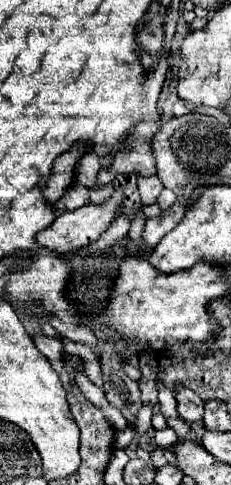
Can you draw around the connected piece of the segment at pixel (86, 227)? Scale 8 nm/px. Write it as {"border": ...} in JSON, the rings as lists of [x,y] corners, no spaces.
{"border":[[[115,190],[115,194],[111,196],[111,200],[105,202],[105,204],[101,204],[101,206],[87,204],[87,206],[81,206],[81,208],[77,208],[73,212],[61,212],[61,214],[55,216],[55,220],[53,220],[53,224],[49,228],[37,232],[35,242],[41,248],[47,248],[49,252],[63,252],[63,254],[75,250],[75,248],[83,248],[89,242],[97,240],[101,236],[101,232],[105,232],[105,228],[109,228],[109,224],[117,218],[121,200],[123,200],[121,190]]]}

